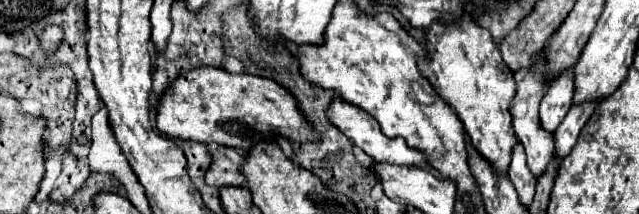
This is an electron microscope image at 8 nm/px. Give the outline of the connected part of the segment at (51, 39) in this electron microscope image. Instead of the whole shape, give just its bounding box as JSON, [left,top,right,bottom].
[38,26,62,50]

